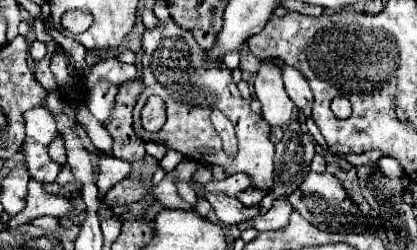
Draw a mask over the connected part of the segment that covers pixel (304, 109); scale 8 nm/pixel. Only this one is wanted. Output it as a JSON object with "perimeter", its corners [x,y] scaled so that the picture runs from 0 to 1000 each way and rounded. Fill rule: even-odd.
{"perimeter":[[[676,256],[676,304],[681,304],[681,344],[691,384],[700,392],[705,424],[734,464],[743,472],[743,432],[748,432],[748,360],[739,344],[739,320],[705,280],[700,264]]]}

